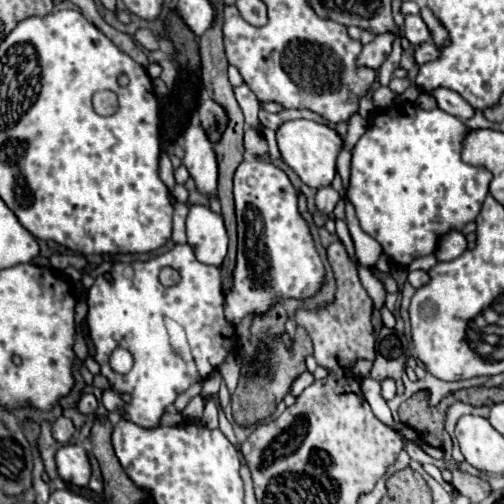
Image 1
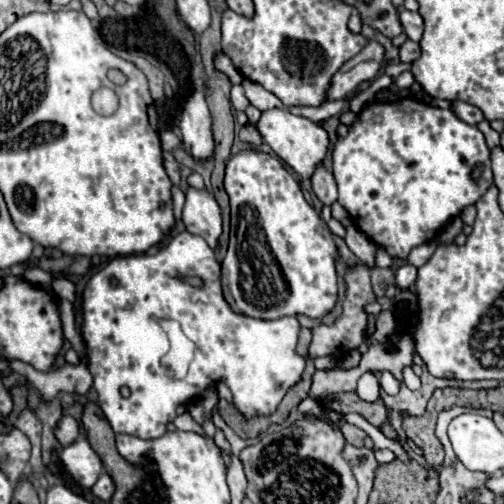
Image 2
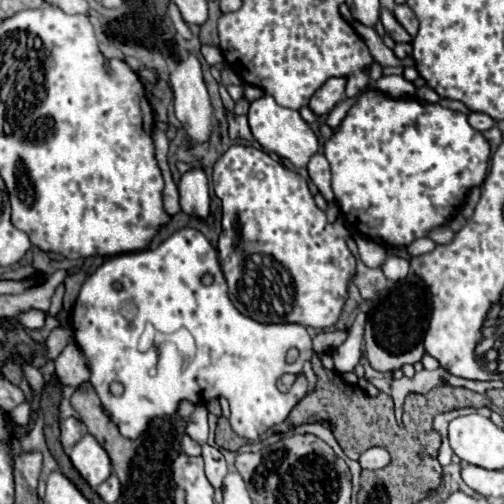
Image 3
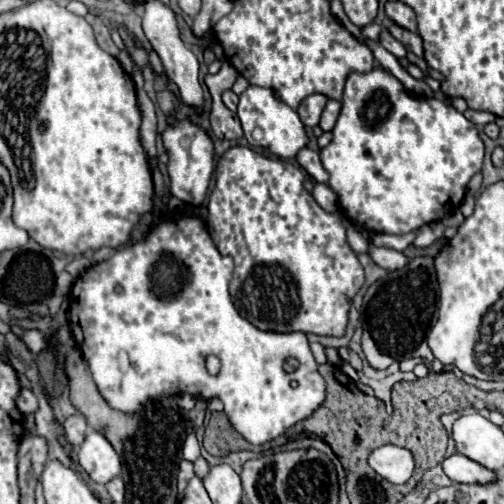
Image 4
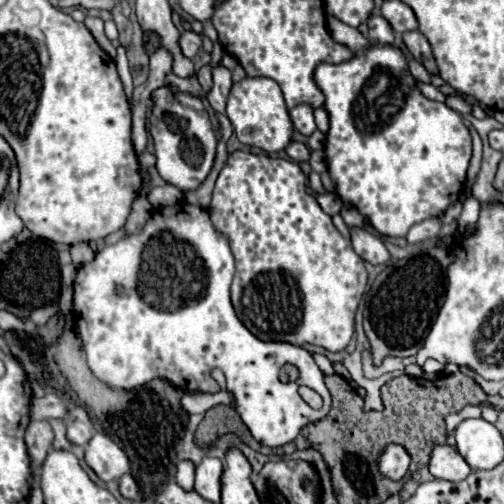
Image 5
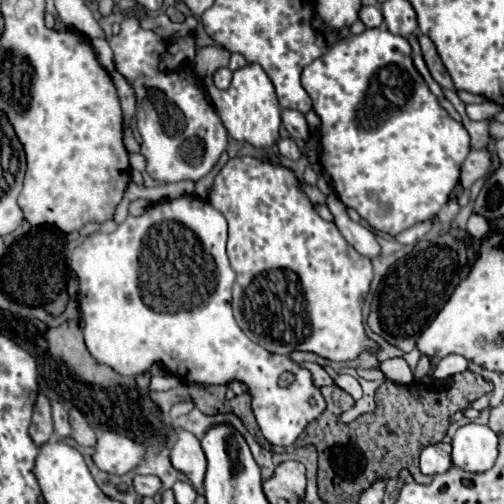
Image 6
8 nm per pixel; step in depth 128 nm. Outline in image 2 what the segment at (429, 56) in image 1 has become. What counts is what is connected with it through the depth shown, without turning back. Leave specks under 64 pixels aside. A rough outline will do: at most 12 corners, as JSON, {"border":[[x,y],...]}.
{"border":[[418,42],[400,46],[400,62],[414,62],[420,56]]}

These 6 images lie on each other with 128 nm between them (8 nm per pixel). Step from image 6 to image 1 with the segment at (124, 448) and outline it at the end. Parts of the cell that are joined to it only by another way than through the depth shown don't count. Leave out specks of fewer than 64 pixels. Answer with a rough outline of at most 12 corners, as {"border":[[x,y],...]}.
{"border":[[80,444],[56,452],[58,474],[74,486],[88,486],[92,466]]}

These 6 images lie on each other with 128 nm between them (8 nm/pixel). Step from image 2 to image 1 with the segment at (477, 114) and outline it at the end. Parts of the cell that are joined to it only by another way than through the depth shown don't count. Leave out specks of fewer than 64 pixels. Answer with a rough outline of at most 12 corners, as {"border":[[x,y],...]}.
{"border":[[438,88],[438,106],[456,118],[468,120],[472,108],[460,94]]}

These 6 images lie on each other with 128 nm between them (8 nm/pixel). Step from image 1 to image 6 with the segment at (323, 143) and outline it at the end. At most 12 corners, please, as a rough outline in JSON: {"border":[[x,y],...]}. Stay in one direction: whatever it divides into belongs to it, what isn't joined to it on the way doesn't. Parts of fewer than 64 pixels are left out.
{"border":[[258,64],[232,72],[206,98],[234,140],[268,148],[280,104]]}

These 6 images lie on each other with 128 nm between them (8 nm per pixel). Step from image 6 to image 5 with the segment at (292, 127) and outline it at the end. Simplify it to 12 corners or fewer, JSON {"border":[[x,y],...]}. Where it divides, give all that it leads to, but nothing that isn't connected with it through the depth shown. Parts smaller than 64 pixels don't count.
{"border":[[308,104],[290,110],[292,126],[306,138],[316,130]]}

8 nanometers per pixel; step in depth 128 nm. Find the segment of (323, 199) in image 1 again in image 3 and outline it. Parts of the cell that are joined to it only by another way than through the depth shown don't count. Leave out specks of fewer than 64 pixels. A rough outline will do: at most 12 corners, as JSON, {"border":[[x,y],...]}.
{"border":[[314,154],[306,168],[312,182],[328,202],[330,164],[322,154]]}

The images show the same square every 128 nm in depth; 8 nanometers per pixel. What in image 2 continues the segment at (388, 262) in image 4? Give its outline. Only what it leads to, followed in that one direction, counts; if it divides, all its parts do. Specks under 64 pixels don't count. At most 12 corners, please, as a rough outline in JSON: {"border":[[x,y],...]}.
{"border":[[412,264],[394,270],[396,286],[410,288],[416,282],[416,268]]}

